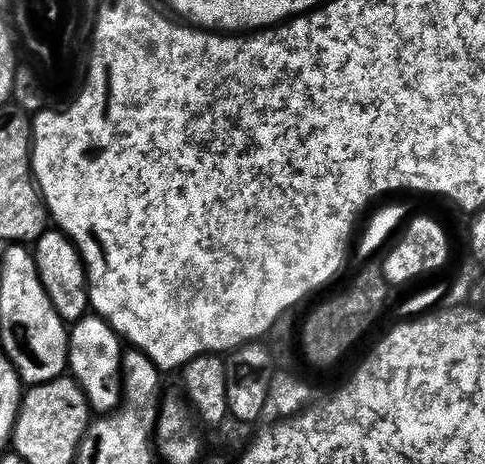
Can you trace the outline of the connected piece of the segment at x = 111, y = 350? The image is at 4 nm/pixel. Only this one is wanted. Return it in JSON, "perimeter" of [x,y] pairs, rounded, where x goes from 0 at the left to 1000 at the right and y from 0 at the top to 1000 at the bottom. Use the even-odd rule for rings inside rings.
{"perimeter":[[[181,679],[144,703],[138,737],[142,804],[169,834],[198,892],[229,894],[254,873],[256,759],[245,720],[202,679]]]}

